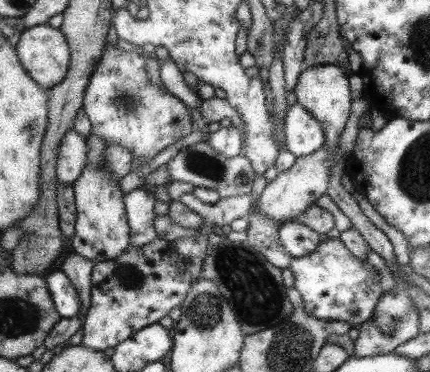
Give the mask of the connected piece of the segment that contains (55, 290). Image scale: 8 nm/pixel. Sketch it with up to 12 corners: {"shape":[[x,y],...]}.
{"shape":[[62,270],[43,277],[61,319],[81,309],[78,290]]}

